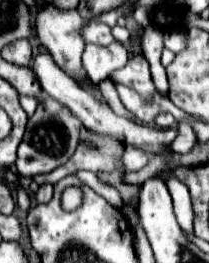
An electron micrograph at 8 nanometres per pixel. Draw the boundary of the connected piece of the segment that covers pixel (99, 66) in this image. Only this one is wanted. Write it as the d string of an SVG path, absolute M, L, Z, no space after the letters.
M113 41L107 47L85 45L83 67L93 83L109 79L111 73L125 67L125 63L127 63L127 49L117 41Z

